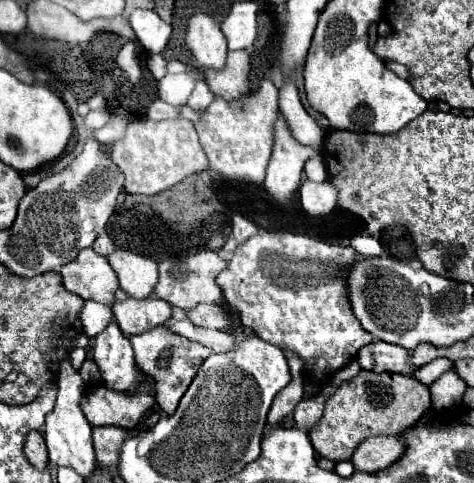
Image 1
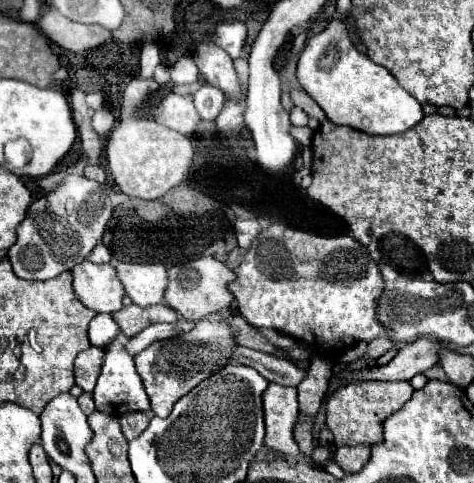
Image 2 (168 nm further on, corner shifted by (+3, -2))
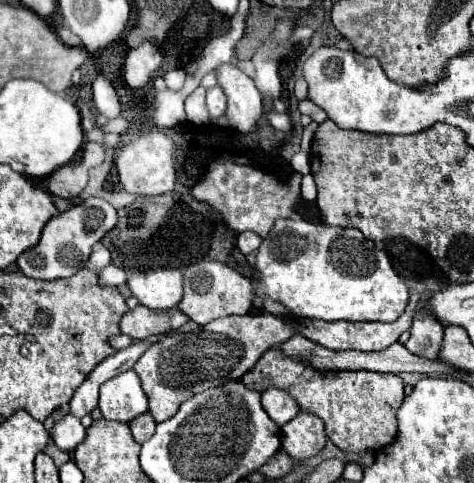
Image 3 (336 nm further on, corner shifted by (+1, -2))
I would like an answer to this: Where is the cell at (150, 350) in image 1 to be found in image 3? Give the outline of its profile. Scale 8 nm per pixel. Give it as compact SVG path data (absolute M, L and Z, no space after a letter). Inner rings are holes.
M244 314L212 320L196 332L174 332L162 338L134 364L134 372L140 376L142 390L150 400L150 414L156 422L168 420L186 398L242 378L268 348L290 340L294 334L294 326L282 322L278 316Z

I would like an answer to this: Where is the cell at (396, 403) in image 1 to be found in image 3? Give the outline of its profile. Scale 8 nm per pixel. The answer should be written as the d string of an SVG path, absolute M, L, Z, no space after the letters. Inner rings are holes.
M278 348L262 354L256 366L270 366L270 386L284 388L296 398L300 410L312 412L326 424L326 436L344 452L380 450L396 438L396 410L404 400L404 382L394 374L358 372L318 372L312 366L284 358Z

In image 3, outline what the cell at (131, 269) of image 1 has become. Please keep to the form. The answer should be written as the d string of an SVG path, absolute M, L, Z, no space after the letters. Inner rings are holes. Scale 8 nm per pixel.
M156 268L132 272L126 280L132 296L152 310L170 310L182 298L182 272L178 268Z

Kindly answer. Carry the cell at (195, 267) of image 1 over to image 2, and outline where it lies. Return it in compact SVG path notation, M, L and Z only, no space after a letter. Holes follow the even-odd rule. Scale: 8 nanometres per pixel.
M204 256L204 258L192 260L192 262L182 264L182 266L172 266L168 270L168 276L170 276L170 284L168 284L164 300L184 320L198 322L198 320L210 316L214 312L228 310L232 306L232 302L234 302L234 296L228 290L228 282L234 282L236 274L224 262L220 262L220 260L212 258L212 256Z

